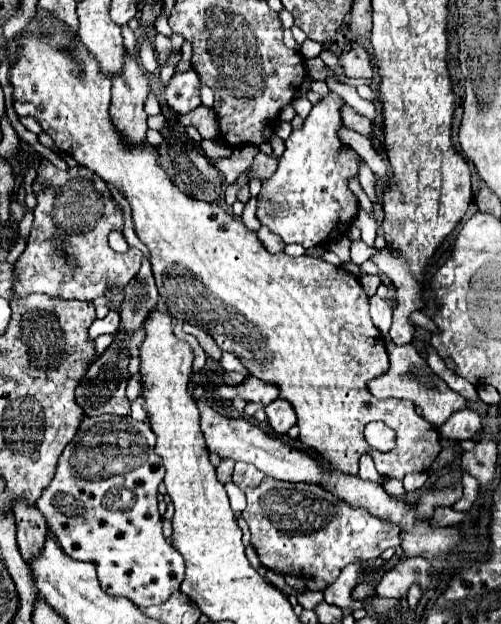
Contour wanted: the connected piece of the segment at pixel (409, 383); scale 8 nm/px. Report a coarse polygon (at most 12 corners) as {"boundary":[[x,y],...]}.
{"boundary":[[387,339],[389,371],[369,383],[379,397],[409,399],[441,427],[465,397],[419,351]]}

